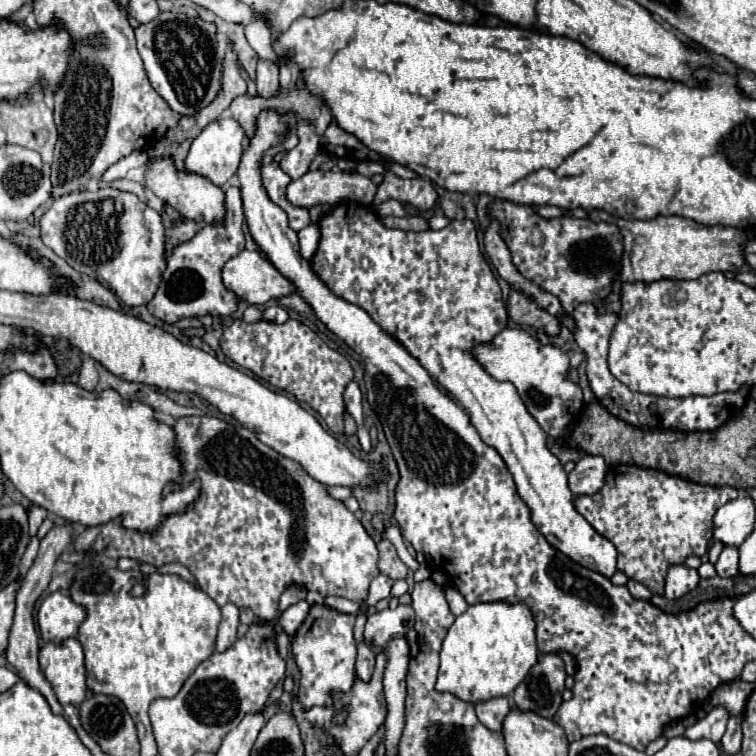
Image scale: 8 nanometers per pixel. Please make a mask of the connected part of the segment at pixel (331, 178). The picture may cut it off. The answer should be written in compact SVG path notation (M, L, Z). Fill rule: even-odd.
M315 170L315 172L307 172L303 174L301 178L293 180L289 186L287 186L287 198L291 204L295 206L301 206L301 208L311 208L311 206L323 206L323 204L329 204L329 206L335 206L337 202L359 202L361 206L369 206L373 204L375 200L375 192L377 192L377 186L371 182L371 178L367 176L361 176L361 174L351 174L351 172L343 172L343 170L329 170L329 172L323 172L323 170Z

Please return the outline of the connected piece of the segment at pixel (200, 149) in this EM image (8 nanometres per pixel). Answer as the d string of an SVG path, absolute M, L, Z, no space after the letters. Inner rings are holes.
M223 116L223 118L213 120L193 140L191 150L185 158L185 170L201 174L201 176L209 178L213 184L223 186L239 168L239 162L241 162L241 156L243 156L243 138L245 138L245 130L241 128L241 124L235 118Z

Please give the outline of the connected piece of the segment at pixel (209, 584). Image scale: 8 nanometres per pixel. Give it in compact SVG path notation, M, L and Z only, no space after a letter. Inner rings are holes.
M215 416L179 418L175 434L185 482L195 478L203 482L199 500L193 502L183 516L169 516L157 534L133 534L133 530L125 530L121 522L85 528L73 540L75 550L95 550L109 558L127 556L157 568L179 562L191 570L201 590L205 590L219 606L233 602L237 608L251 608L263 620L271 620L277 614L279 596L289 584L303 584L307 590L315 590L321 596L335 594L353 602L367 600L369 584L379 574L375 540L345 504L331 498L317 480L297 466L297 462L263 444L251 430L227 424Z

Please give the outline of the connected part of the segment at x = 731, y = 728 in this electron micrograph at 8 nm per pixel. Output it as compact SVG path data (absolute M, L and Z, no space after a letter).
M731 716L729 724L727 724L727 732L721 738L721 748L729 754L735 754L741 750L741 740L743 740L741 722L743 722L743 716Z

